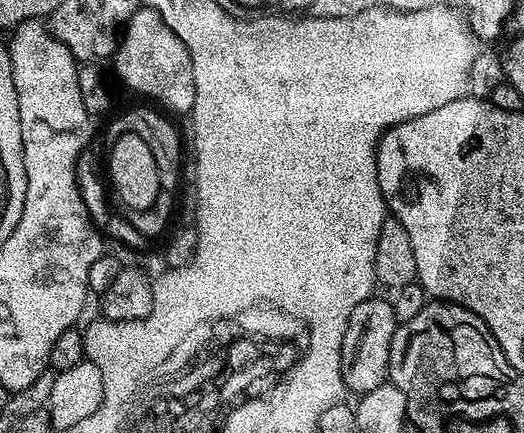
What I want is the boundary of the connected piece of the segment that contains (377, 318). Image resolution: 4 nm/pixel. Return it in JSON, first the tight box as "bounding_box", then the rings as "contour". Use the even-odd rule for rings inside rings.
{"bounding_box":[340,295,399,395],"contour":[[[371,295],[364,303],[356,303],[352,315],[348,315],[348,327],[344,327],[340,347],[340,371],[351,394],[361,395],[376,391],[376,387],[387,384],[390,376],[390,352],[392,339],[398,330],[399,321],[394,306],[379,295]]]}

